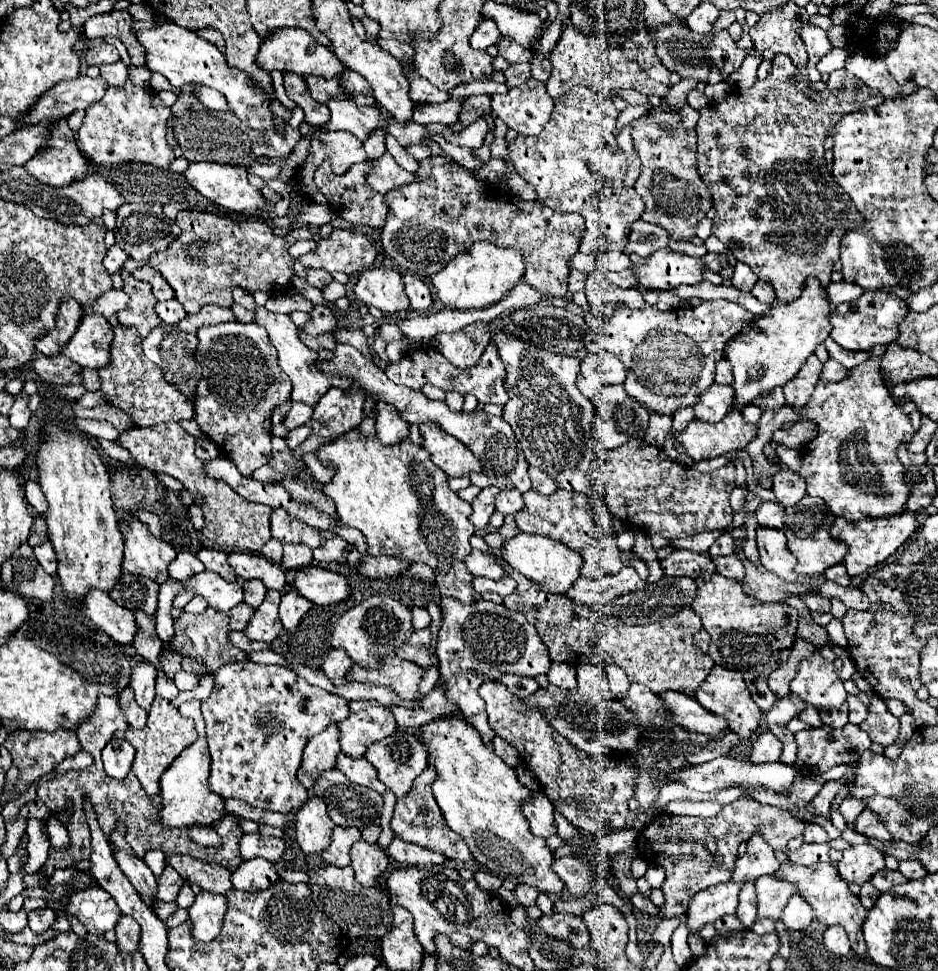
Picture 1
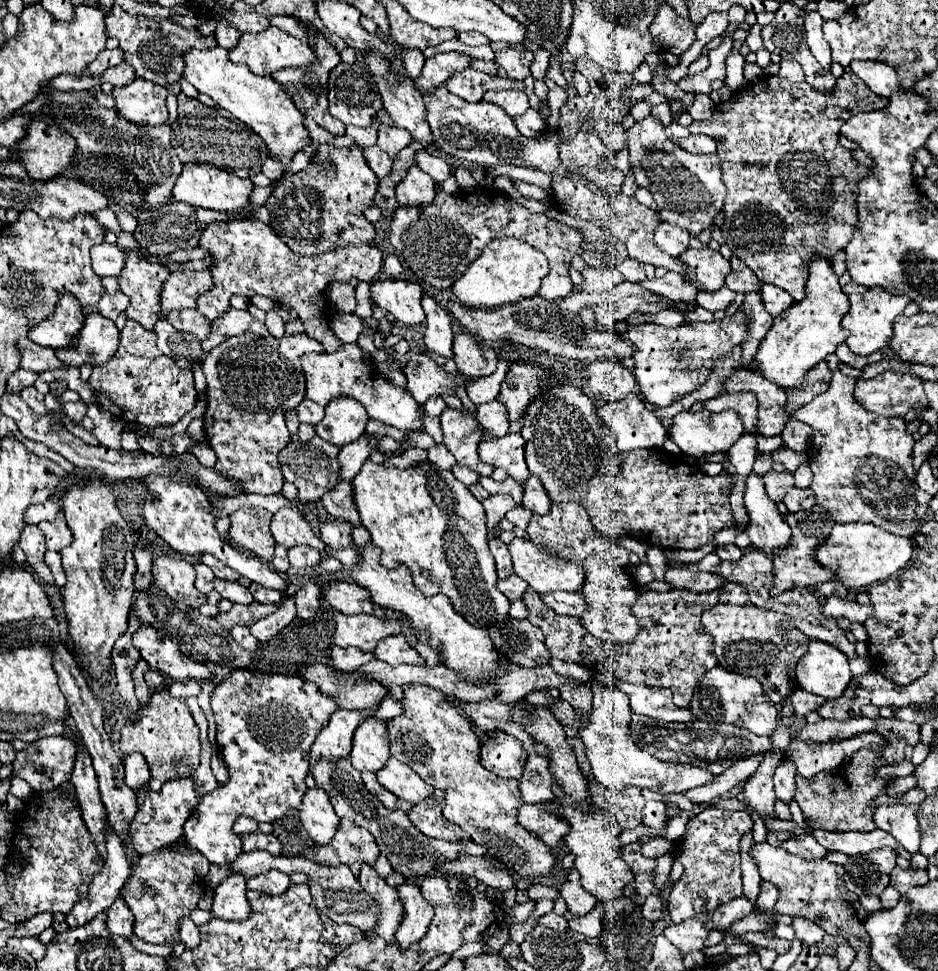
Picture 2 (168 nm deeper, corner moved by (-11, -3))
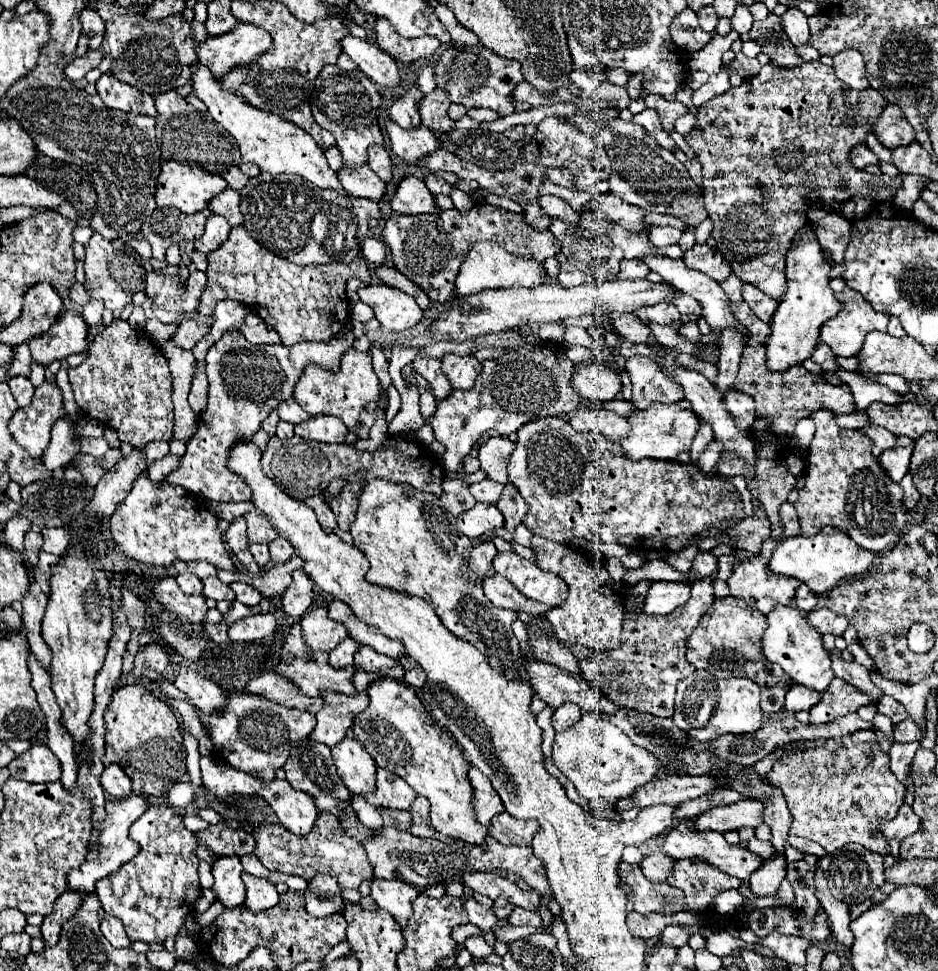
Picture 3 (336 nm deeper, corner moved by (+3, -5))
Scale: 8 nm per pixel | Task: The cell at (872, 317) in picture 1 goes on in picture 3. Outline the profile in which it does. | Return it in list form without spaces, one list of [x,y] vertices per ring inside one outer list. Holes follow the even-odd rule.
[[[851,288],[837,294],[837,300],[843,308],[835,318],[825,322],[821,340],[831,346],[835,356],[855,356],[863,346],[865,334],[887,330],[889,314],[873,310],[873,306],[869,306],[869,302]]]

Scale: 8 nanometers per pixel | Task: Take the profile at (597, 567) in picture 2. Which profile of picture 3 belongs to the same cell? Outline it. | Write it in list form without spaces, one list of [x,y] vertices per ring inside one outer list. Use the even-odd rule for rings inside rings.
[[[533,534],[531,550],[541,570],[559,574],[569,586],[567,600],[545,614],[545,618],[549,618],[549,622],[553,624],[559,640],[577,646],[587,646],[597,652],[607,652],[621,646],[621,622],[625,616],[625,586],[611,580],[607,568],[593,568],[593,564],[585,558],[585,554],[569,544],[551,542],[545,536]]]

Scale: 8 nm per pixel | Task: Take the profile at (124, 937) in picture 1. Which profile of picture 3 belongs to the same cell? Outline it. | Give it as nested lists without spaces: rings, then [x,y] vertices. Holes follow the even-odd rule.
[[[165,804],[151,806],[141,818],[137,818],[133,822],[129,834],[131,834],[133,840],[139,842],[141,852],[131,862],[125,862],[113,874],[101,878],[101,882],[97,882],[95,894],[99,896],[99,900],[103,904],[103,910],[107,914],[117,916],[123,922],[125,932],[127,932],[131,942],[141,940],[141,942],[147,942],[147,944],[153,944],[153,942],[163,944],[165,938],[175,938],[179,934],[179,930],[183,928],[185,916],[189,916],[193,912],[193,902],[201,892],[199,878],[197,878],[199,858],[195,856],[197,840],[195,840],[195,834],[189,832],[183,826],[181,818]]]

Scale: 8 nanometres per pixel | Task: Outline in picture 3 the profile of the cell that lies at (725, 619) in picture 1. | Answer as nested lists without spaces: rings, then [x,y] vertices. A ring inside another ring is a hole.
[[[727,596],[727,598],[715,598],[709,606],[707,614],[699,620],[699,624],[693,628],[691,636],[687,638],[687,660],[695,668],[709,670],[711,674],[717,674],[717,678],[749,678],[759,684],[761,696],[763,696],[763,712],[777,712],[783,708],[785,690],[793,686],[791,678],[781,670],[781,666],[769,662],[763,654],[761,638],[767,630],[767,616],[749,610],[745,602]]]

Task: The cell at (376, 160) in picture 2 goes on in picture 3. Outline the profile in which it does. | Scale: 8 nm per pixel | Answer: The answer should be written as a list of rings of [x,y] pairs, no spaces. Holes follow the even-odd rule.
[[[343,164],[341,170],[337,172],[337,178],[343,184],[343,188],[353,196],[381,200],[385,192],[385,182],[381,182],[381,178],[377,178],[377,174],[367,164],[359,168]]]

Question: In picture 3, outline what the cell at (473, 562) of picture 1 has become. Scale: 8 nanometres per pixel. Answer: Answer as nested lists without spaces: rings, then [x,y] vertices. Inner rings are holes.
[[[479,540],[473,550],[471,550],[471,556],[469,556],[469,566],[473,572],[477,572],[477,576],[481,578],[489,578],[489,576],[495,576],[495,570],[491,566],[493,562],[493,556],[497,554],[495,546],[491,540]]]

